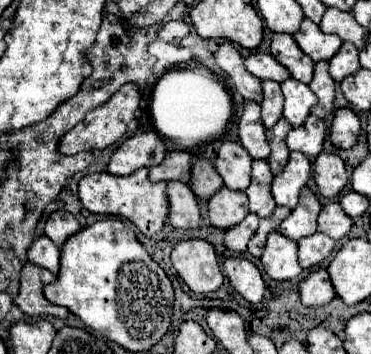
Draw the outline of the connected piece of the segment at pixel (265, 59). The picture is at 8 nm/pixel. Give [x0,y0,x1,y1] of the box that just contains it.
[245,51,291,83]

